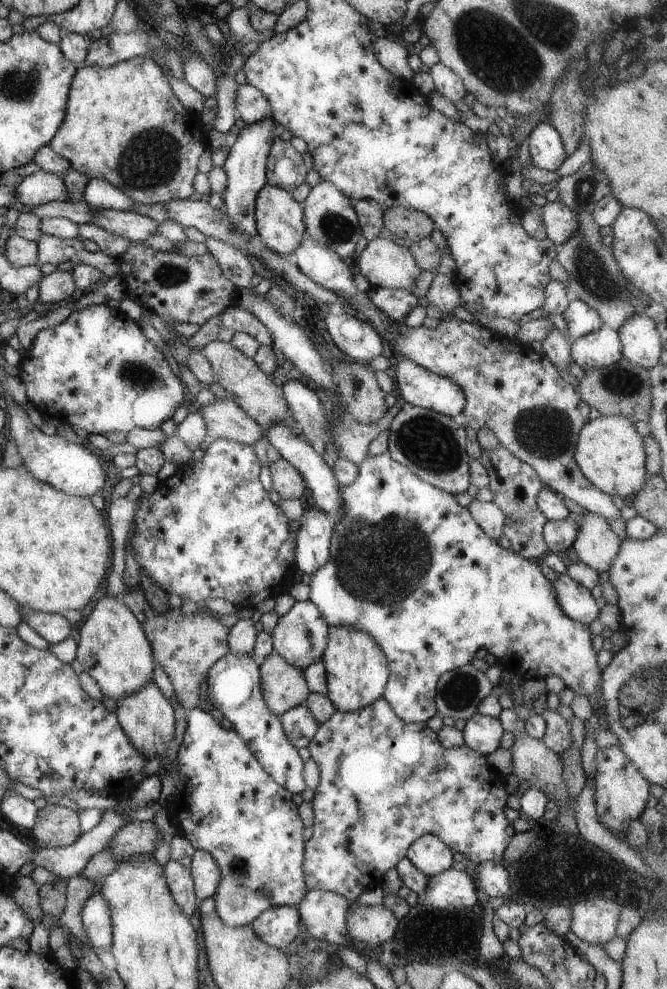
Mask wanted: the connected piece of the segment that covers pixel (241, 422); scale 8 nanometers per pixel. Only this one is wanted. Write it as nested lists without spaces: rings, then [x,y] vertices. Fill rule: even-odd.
[[[231,397],[202,406],[200,414],[205,420],[209,441],[228,439],[252,447],[266,432]]]

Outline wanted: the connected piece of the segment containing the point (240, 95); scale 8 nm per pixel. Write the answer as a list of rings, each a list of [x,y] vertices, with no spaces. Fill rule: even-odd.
[[[250,83],[238,85],[235,98],[235,111],[246,125],[260,122],[270,117],[271,108],[263,92]]]

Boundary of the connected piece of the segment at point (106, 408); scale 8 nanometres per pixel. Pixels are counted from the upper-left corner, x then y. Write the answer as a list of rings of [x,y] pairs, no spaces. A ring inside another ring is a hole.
[[[107,303],[76,309],[60,324],[42,329],[18,367],[29,405],[42,411],[46,419],[59,418],[88,434],[127,434],[136,427],[160,429],[184,400],[184,384],[170,369],[165,355],[146,339],[134,319]]]

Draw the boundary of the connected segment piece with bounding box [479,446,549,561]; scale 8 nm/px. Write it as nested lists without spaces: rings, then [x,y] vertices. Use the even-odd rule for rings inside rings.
[[[502,446],[496,447],[492,452],[482,450],[479,461],[487,470],[489,487],[494,492],[493,502],[506,515],[503,534],[510,542],[509,548],[524,558],[541,561],[549,552],[543,537],[543,528],[548,520],[537,505],[537,496],[544,486],[543,482],[529,464],[522,462]]]

